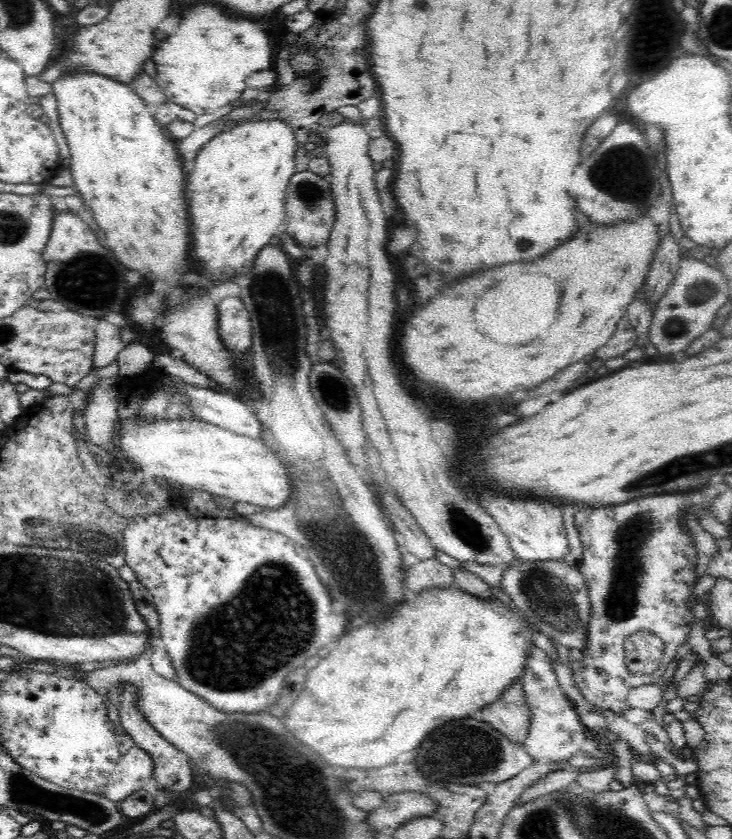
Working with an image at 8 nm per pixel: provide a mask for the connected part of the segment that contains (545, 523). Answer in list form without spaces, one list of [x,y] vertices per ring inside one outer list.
[[[494,490],[480,492],[480,504],[498,523],[519,562],[564,561],[569,554],[568,538],[562,524],[562,510],[538,500],[514,500],[498,496]]]

